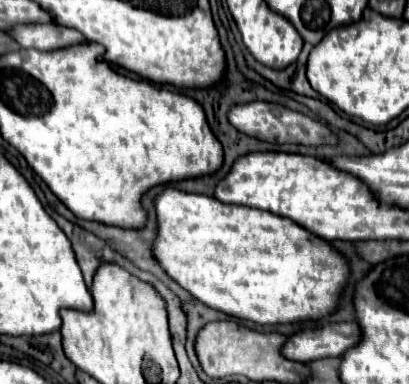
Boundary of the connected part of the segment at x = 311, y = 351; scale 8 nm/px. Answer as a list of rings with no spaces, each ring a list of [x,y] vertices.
[[[356,322],[326,324],[312,330],[302,330],[284,344],[282,354],[288,360],[312,362],[328,356],[342,356],[342,352],[354,348],[362,338]]]

